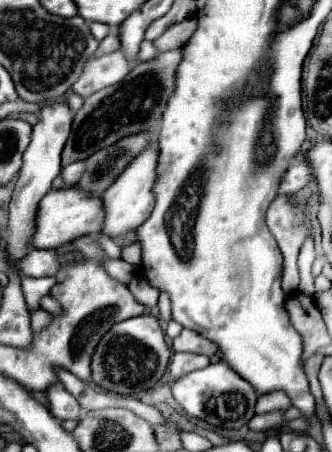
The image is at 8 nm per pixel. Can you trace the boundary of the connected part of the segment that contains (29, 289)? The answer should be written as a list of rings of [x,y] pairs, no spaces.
[[[23,276],[21,278],[21,288],[23,288],[23,294],[25,294],[27,308],[29,310],[41,308],[41,298],[51,292],[55,282],[57,280],[53,276],[51,278],[29,278],[29,276]]]

